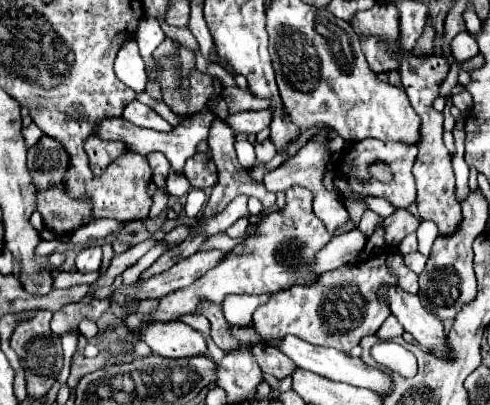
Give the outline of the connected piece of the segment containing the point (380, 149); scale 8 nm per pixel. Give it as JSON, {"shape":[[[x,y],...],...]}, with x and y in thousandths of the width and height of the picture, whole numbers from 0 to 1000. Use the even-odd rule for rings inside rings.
{"shape":[[[747,341],[735,351],[722,351],[706,375],[698,375],[698,390],[690,400],[690,425],[710,444],[714,474],[702,479],[702,499],[727,499],[743,494],[749,484],[776,486],[792,494],[802,509],[831,516],[849,494],[849,459],[841,435],[841,410],[849,400],[853,370],[816,356],[816,351],[780,351],[767,341]],[[763,400],[784,400],[800,415],[800,444],[796,449],[771,449],[771,444],[739,444],[739,435],[751,435],[751,410]]]}

